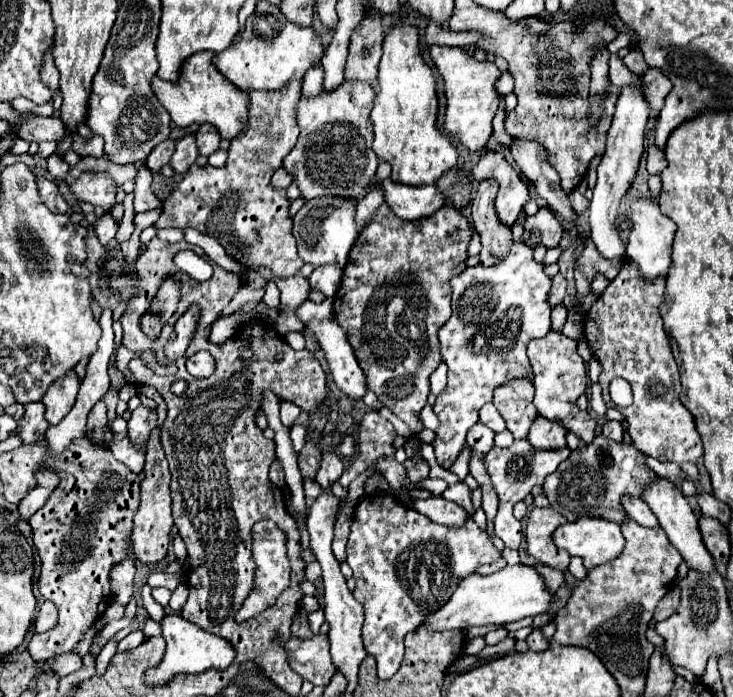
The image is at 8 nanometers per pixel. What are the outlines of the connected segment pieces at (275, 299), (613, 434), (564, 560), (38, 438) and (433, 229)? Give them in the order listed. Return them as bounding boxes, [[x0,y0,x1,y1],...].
[[262,281,280,308],[603,420,623,442],[527,508,569,570],[17,402,49,444],[333,204,475,418]]

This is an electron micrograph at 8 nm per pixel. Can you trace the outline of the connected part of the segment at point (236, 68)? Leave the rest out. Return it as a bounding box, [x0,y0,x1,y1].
[213,8,323,94]

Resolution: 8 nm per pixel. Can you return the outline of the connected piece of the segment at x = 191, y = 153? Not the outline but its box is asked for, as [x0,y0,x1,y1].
[171,136,199,174]

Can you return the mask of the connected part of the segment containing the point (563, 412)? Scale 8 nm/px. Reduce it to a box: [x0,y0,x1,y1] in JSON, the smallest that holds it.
[529,332,595,444]

